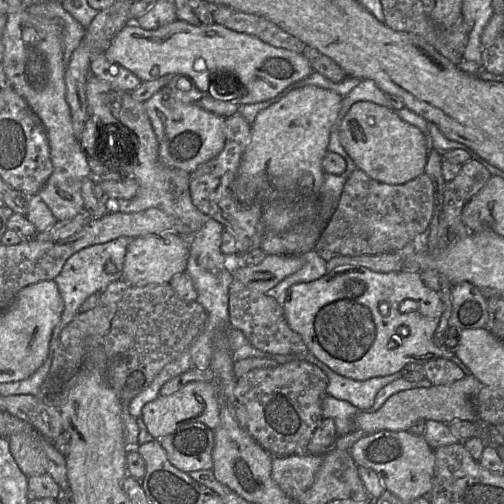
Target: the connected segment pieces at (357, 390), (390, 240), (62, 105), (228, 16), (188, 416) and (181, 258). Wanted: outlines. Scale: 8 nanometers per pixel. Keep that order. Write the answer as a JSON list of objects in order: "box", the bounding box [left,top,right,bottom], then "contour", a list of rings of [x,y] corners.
[{"box":[296,352,402,411],"contour":[[[309,352],[296,356],[318,366],[327,375],[326,395],[345,400],[363,411],[367,411],[373,406],[375,397],[381,388],[396,379],[402,378],[402,373],[396,372],[367,380],[355,380],[335,373]]]},{"box":[313,169,435,262],"contour":[[[356,169],[347,178],[337,207],[313,250],[326,262],[338,256],[396,252],[422,240],[434,210],[435,188],[426,173],[407,183],[390,185]]]},{"box":[2,7,92,221],"contour":[[[27,7],[6,15],[6,25],[2,36],[4,52],[2,65],[11,87],[22,96],[31,109],[41,120],[49,140],[50,158],[53,171],[38,197],[49,207],[57,221],[74,218],[84,209],[81,188],[83,181],[92,176],[88,164],[88,156],[81,148],[79,140],[75,137],[72,125],[70,107],[66,101],[65,64],[63,60],[62,42],[63,25],[59,18],[46,18],[31,14]]]},{"box":[211,5,306,53],"contour":[[[223,5],[211,6],[215,23],[228,29],[255,36],[271,46],[296,53],[302,53],[306,46],[301,40],[262,16],[248,14]]]},{"box":[140,381,220,440],"contour":[[[193,381],[168,396],[158,396],[142,407],[140,416],[154,440],[158,440],[175,431],[179,426],[191,422],[201,422],[215,430],[220,422],[219,404],[215,397],[212,382]]]},{"box":[121,232,189,286],"contour":[[[174,232],[133,238],[127,247],[121,279],[133,286],[170,283],[176,274],[186,272],[188,254],[189,240]]]}]

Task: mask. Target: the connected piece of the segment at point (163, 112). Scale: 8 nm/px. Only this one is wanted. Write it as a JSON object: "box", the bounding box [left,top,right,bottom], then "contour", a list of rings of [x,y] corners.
{"box":[144,84,224,173],"contour":[[[169,84],[146,100],[144,107],[156,135],[159,158],[163,164],[191,173],[224,148],[224,117],[196,103],[182,101],[176,97],[176,90],[172,90]]]}

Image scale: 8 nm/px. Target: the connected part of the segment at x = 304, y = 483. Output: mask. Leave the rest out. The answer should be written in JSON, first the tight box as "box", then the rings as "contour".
{"box":[271,453,323,500],"contour":[[[310,453],[273,456],[271,477],[294,500],[313,483],[323,455]]]}

